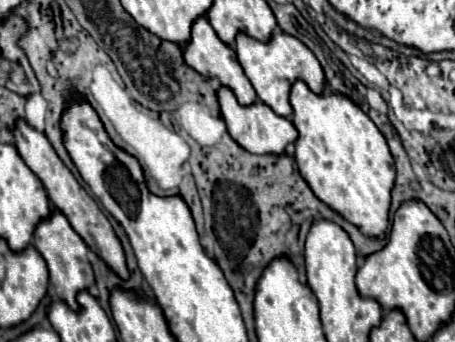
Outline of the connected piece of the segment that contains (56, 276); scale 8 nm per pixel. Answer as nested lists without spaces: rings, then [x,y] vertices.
[[[54,211],[48,219],[44,219],[36,233],[34,233],[34,241],[32,245],[38,249],[38,253],[44,257],[44,261],[48,263],[48,271],[50,271],[50,283],[56,289],[56,295],[72,309],[72,311],[80,311],[80,305],[76,301],[76,295],[84,289],[88,289],[90,285],[94,285],[94,271],[92,265],[88,261],[88,247],[82,241],[82,237],[70,227],[68,219],[60,213]]]

